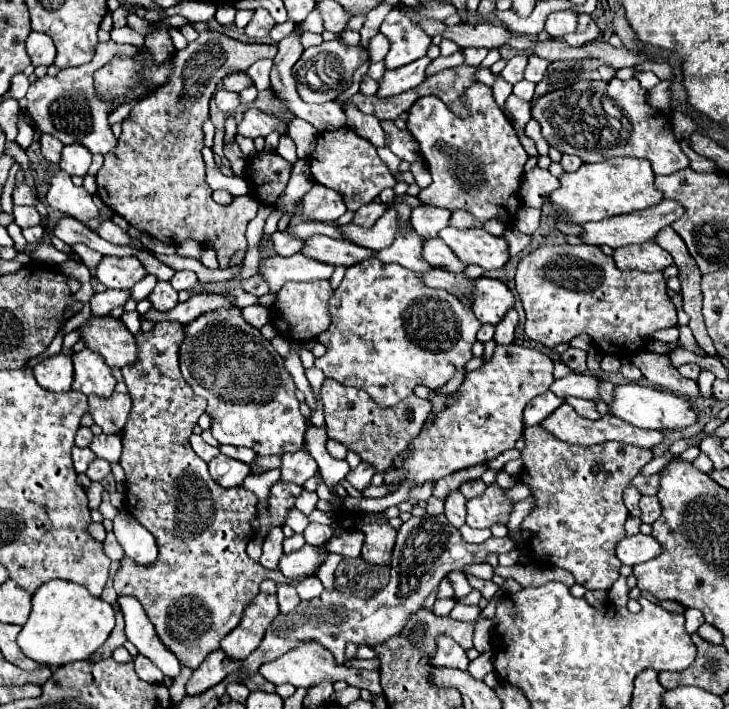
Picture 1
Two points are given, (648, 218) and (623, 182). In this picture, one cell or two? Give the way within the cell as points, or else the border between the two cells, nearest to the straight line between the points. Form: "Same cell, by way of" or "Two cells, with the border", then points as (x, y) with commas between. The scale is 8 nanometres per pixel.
Two cells, with the border (584, 226), (585, 223), (602, 221), (617, 215), (626, 215), (633, 213), (633, 211), (652, 207), (657, 205), (657, 203), (661, 203), (664, 198)

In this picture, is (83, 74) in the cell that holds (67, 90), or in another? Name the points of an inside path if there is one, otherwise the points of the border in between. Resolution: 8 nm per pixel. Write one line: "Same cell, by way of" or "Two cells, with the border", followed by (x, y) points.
Same cell, by way of (70, 78)

